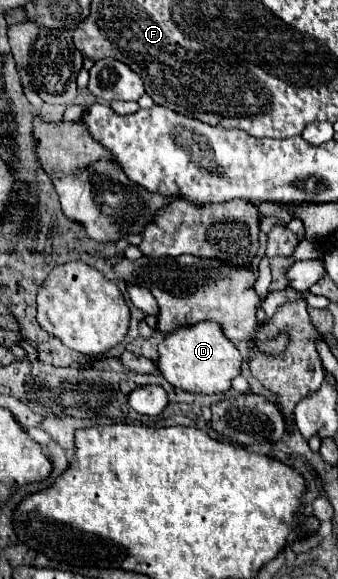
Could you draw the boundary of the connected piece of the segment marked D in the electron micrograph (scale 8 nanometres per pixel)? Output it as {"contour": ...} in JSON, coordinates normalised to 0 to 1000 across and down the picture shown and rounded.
{"contour":[[[615,554],[497,575],[467,592],[462,606],[467,606],[462,634],[473,637],[485,655],[509,668],[574,679],[574,682],[580,679],[663,679],[680,672],[680,658],[710,644],[716,613],[663,582],[657,568]]]}

